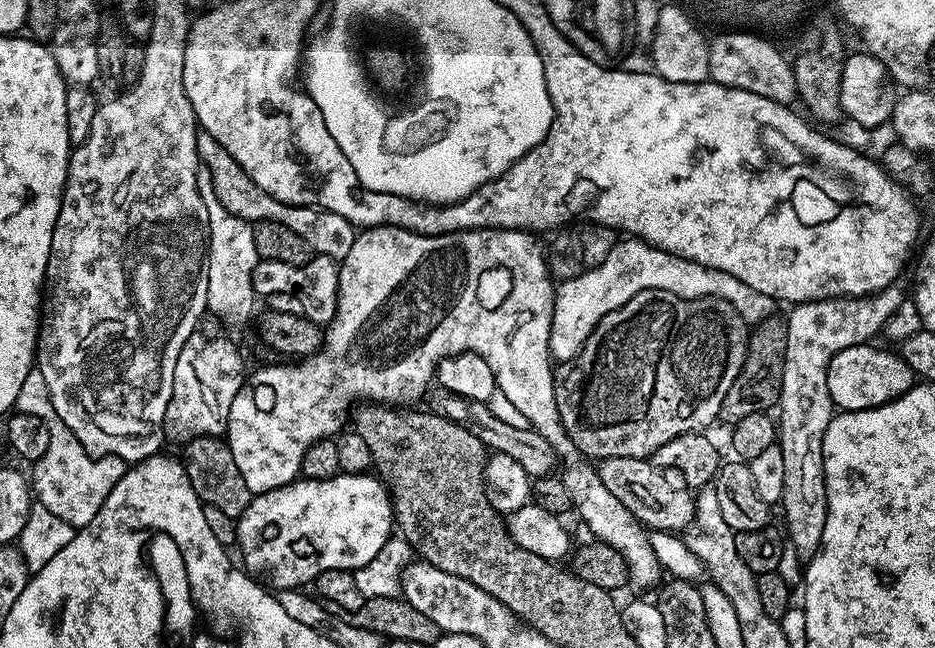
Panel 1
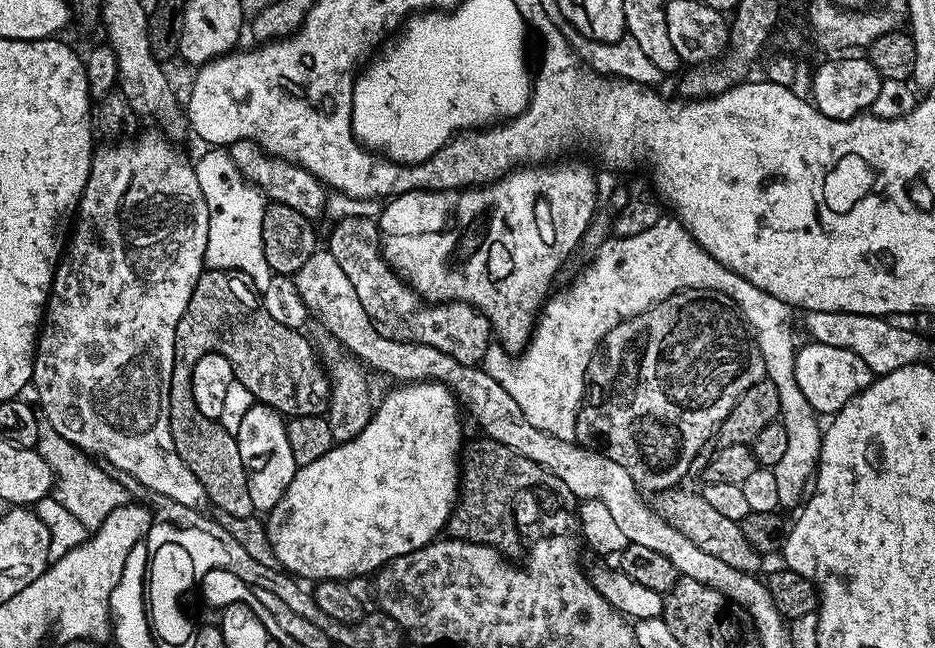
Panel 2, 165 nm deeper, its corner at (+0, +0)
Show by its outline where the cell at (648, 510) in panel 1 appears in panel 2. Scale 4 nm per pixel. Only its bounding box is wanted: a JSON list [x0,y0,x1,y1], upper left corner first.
[655,488,764,575]

